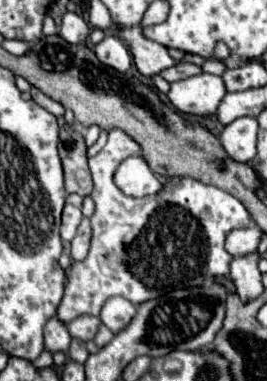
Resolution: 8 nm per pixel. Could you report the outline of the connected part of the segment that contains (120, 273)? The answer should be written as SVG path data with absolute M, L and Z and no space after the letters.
M112 128L108 132L106 146L94 158L90 158L90 172L94 178L94 190L90 196L96 204L96 210L90 218L92 220L92 246L86 260L74 262L68 270L64 298L56 312L56 316L66 324L82 314L98 316L104 302L112 296L124 296L134 306L138 306L146 300L166 294L172 288L200 286L210 276L212 278L228 276L232 256L224 250L224 238L234 228L250 226L250 214L246 212L244 204L238 198L234 198L232 194L216 186L208 186L192 178L190 182L182 182L182 192L174 192L174 198L154 198L154 196L132 198L132 196L126 196L124 192L118 192L118 186L114 184L114 172L118 164L126 160L126 156L138 156L140 150L142 150L140 144L132 140L126 132Z

